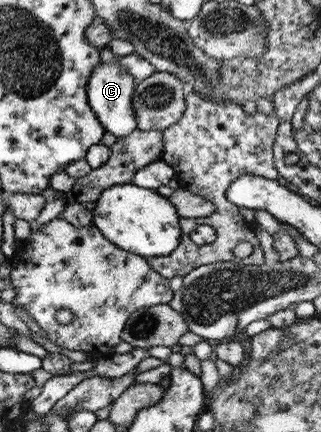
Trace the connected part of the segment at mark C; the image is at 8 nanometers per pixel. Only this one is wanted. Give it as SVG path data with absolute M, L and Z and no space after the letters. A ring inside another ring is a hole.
M98 63L87 79L87 101L90 110L94 112L103 131L109 131L117 137L129 134L135 127L135 117L132 110L132 95L136 79L128 75L122 65L114 63Z

